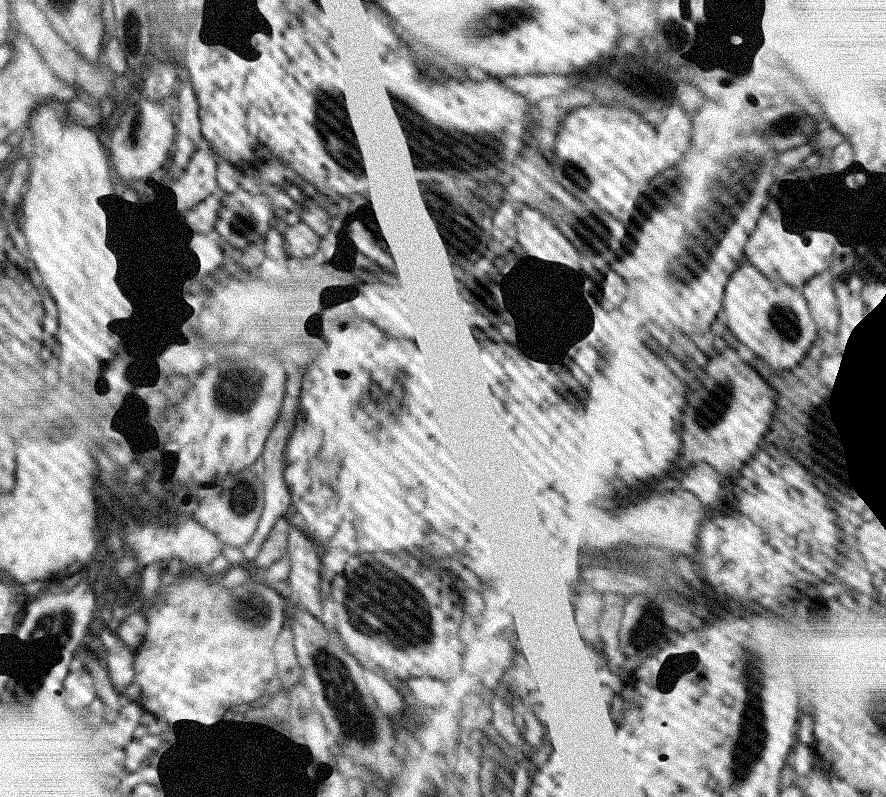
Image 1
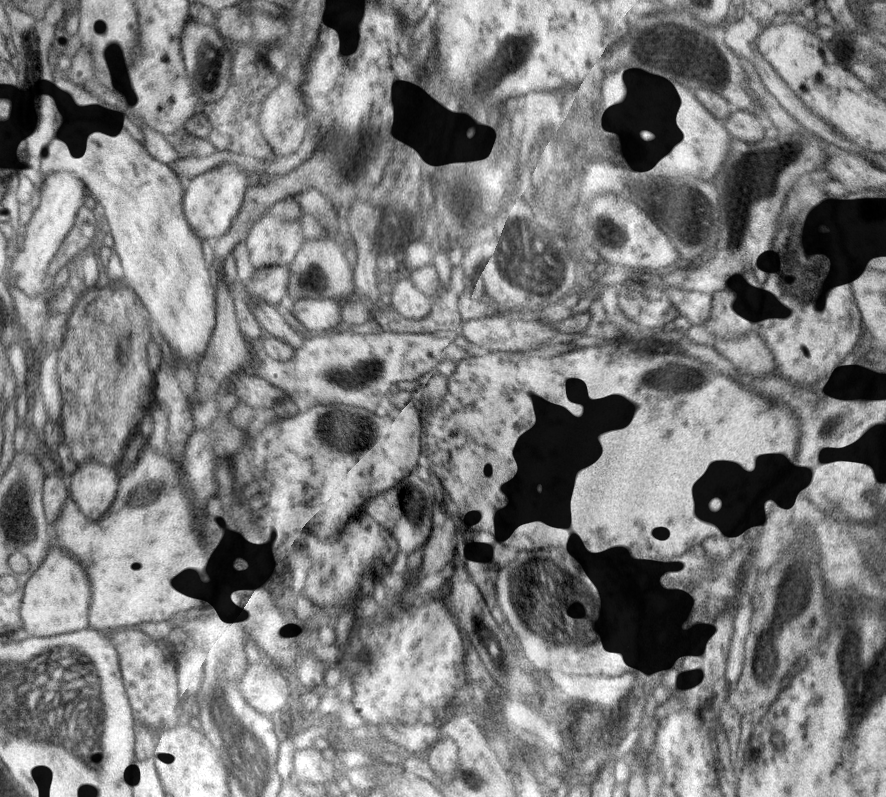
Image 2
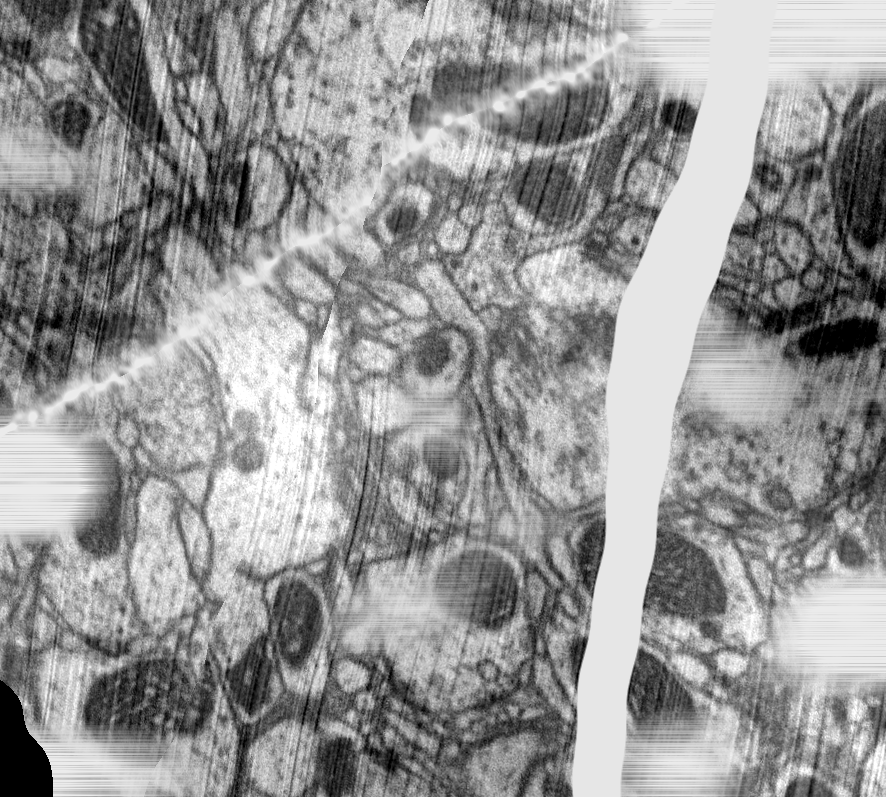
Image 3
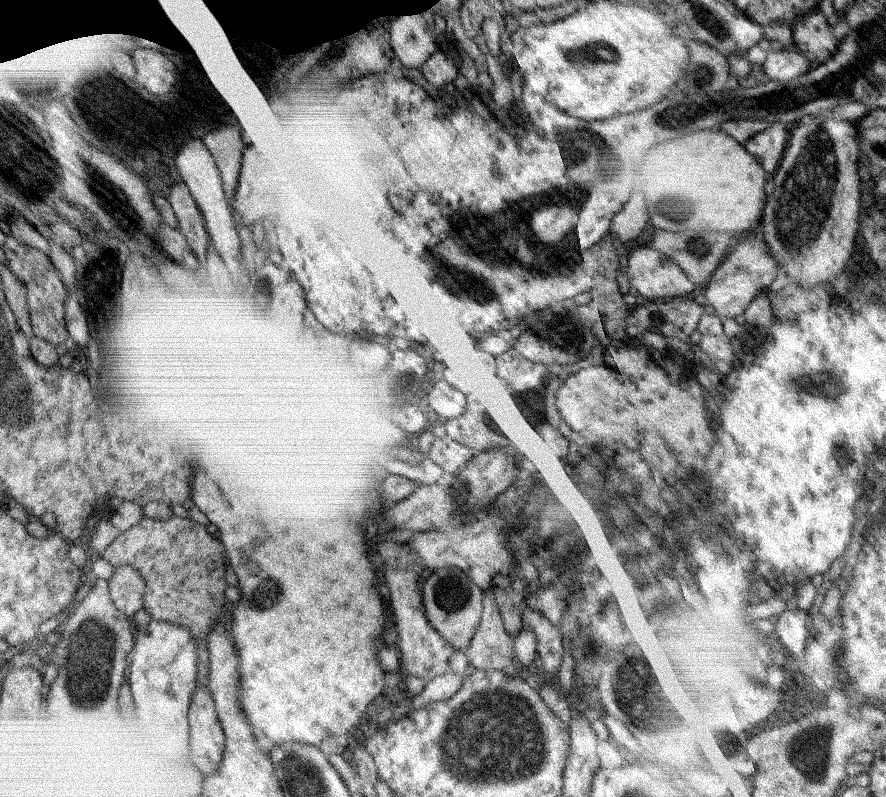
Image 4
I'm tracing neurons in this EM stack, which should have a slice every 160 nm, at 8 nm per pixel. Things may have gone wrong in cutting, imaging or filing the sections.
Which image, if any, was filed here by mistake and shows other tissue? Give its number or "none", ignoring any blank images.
none

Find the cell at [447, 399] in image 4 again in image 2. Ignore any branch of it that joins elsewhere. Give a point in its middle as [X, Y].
[409, 304]

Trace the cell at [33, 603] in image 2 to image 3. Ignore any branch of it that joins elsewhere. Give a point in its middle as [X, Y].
[163, 587]

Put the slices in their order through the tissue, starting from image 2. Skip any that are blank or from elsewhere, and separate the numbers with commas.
2, 1, 3, 4

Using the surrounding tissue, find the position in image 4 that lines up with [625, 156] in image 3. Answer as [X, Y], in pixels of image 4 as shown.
[614, 248]

